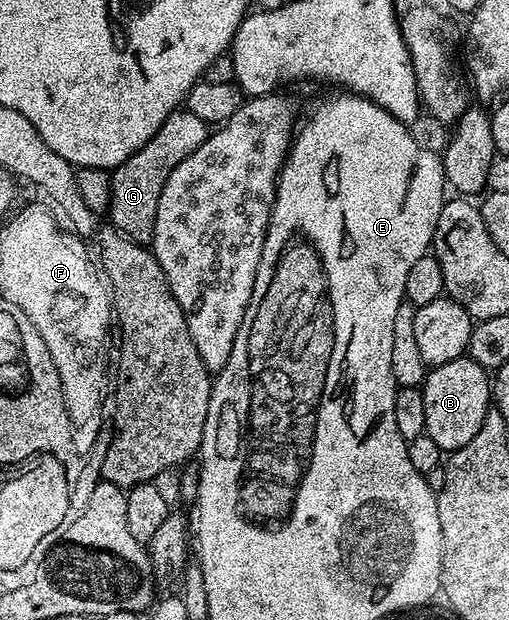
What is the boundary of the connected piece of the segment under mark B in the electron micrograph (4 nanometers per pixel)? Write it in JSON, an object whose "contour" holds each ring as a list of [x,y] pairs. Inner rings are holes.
{"contour":[[[468,357],[447,361],[426,374],[423,401],[427,405],[425,434],[441,447],[442,452],[457,451],[479,433],[479,425],[483,425],[483,417],[491,409],[490,372]]]}

